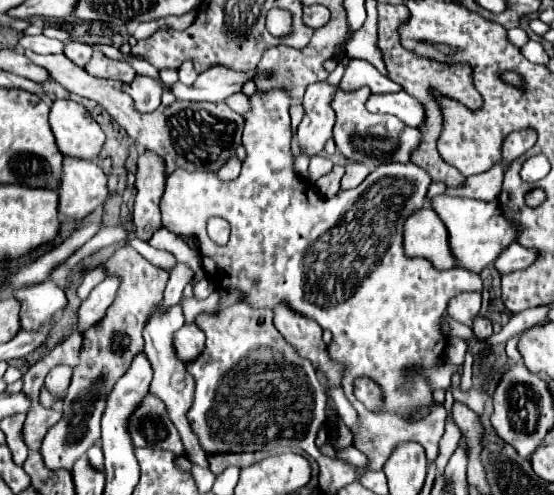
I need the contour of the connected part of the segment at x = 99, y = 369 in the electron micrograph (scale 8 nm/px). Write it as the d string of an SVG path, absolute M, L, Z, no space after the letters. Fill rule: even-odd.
M131 246L115 250L107 262L107 272L121 274L123 282L119 286L115 302L107 308L107 314L85 332L81 346L81 362L73 370L73 378L63 398L63 416L49 428L39 448L43 462L49 470L69 470L77 458L81 458L93 444L99 442L99 422L105 412L107 396L111 394L115 382L129 370L133 356L143 350L143 328L147 324L153 304L161 302L165 290L165 270L151 266L141 254Z

